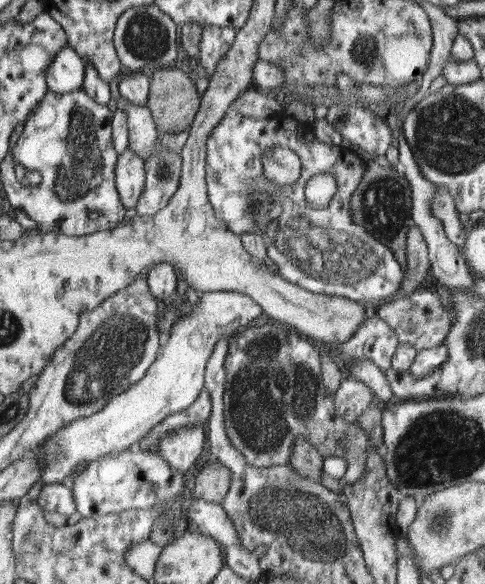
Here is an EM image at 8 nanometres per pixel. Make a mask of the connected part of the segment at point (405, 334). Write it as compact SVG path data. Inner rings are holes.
M430 289L428 292L417 290L410 296L377 306L373 311L382 320L388 322L388 326L391 326L392 330L396 332L400 343L408 342L417 351L443 344L452 326L452 321L455 320L452 318L449 307L445 307L442 298L438 298L438 292Z

